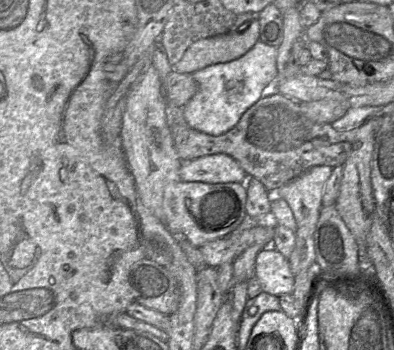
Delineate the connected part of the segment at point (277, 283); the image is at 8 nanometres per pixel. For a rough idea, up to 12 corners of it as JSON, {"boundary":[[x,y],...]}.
{"boundary":[[272,246],[256,256],[261,290],[292,294],[295,276],[288,259]]}

